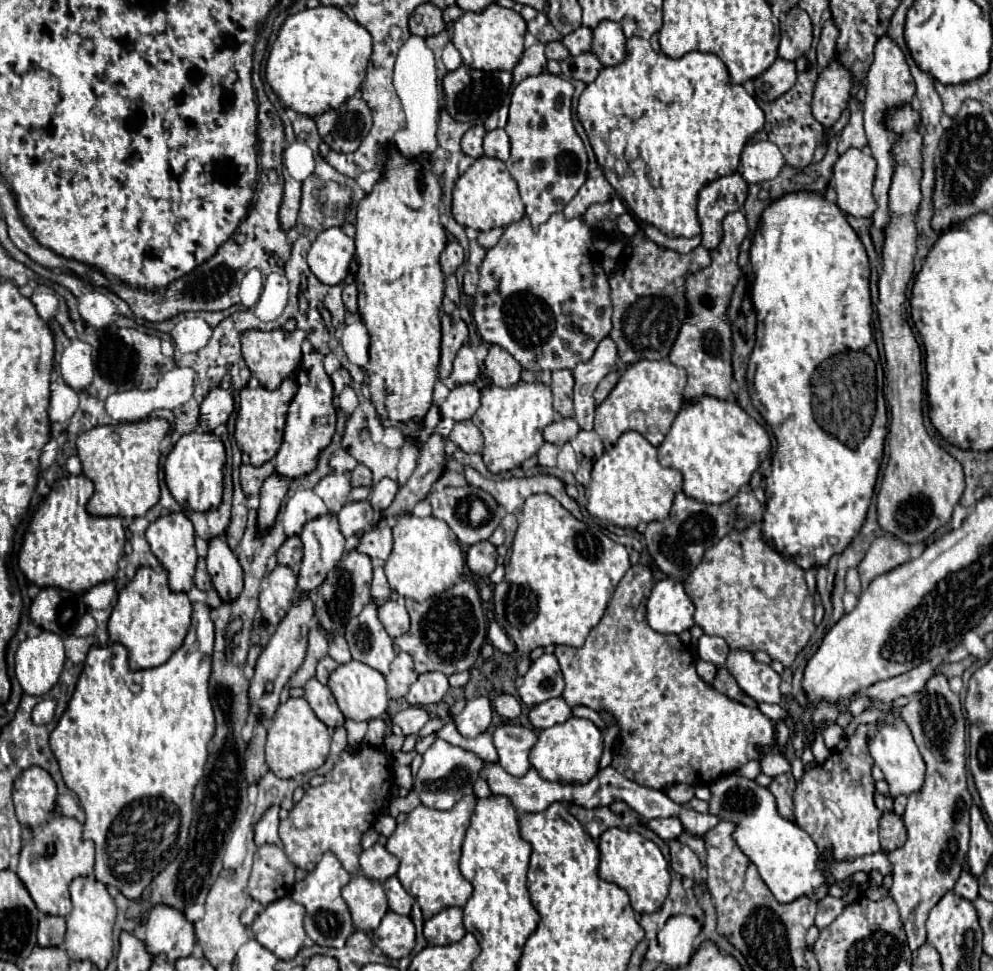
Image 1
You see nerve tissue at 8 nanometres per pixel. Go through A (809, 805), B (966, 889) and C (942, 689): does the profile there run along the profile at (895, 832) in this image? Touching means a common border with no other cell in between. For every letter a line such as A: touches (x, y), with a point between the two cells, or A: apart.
A: touches (878, 832)
B: apart
C: touches (906, 839)

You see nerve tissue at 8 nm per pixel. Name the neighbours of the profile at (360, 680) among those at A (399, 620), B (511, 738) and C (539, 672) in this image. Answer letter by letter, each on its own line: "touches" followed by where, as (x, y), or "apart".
A: apart
B: apart
C: apart

